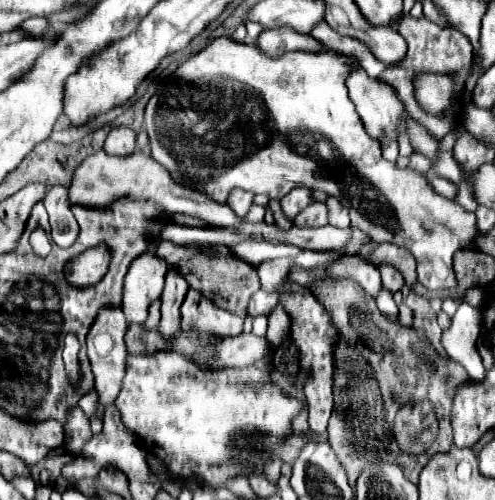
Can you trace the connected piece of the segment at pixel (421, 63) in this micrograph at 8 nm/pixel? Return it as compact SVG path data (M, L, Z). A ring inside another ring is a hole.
M403 16L401 22L399 22L399 26L397 26L397 32L403 34L403 38L407 40L409 50L407 50L407 54L405 54L405 58L401 62L397 62L391 70L385 70L383 74L379 74L379 80L385 82L385 84L389 84L391 88L395 88L395 92L399 94L399 98L405 102L407 112L419 124L423 122L423 126L441 140L443 136L447 136L451 132L451 128L457 124L459 114L461 114L459 98L463 94L465 80L471 74L471 58L473 58L471 42L461 32L457 32L457 30L439 28L433 22L427 22L427 18L415 20L413 16ZM419 74L445 74L445 76L453 78L453 94L451 94L451 102L449 102L449 108L445 110L445 114L441 114L441 116L429 114L415 100L415 96L413 96L413 78L417 78Z

